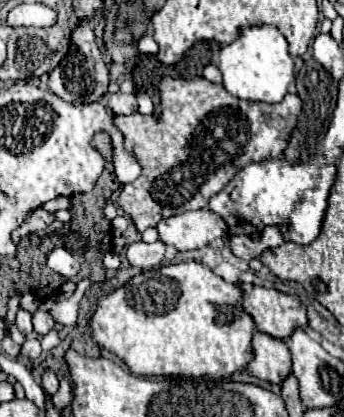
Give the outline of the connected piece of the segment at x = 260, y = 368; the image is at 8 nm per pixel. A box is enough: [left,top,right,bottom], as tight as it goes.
[247,331,291,385]

